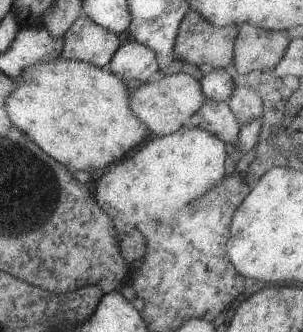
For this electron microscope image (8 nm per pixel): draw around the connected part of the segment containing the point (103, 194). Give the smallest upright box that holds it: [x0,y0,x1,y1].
[93,124,230,264]

